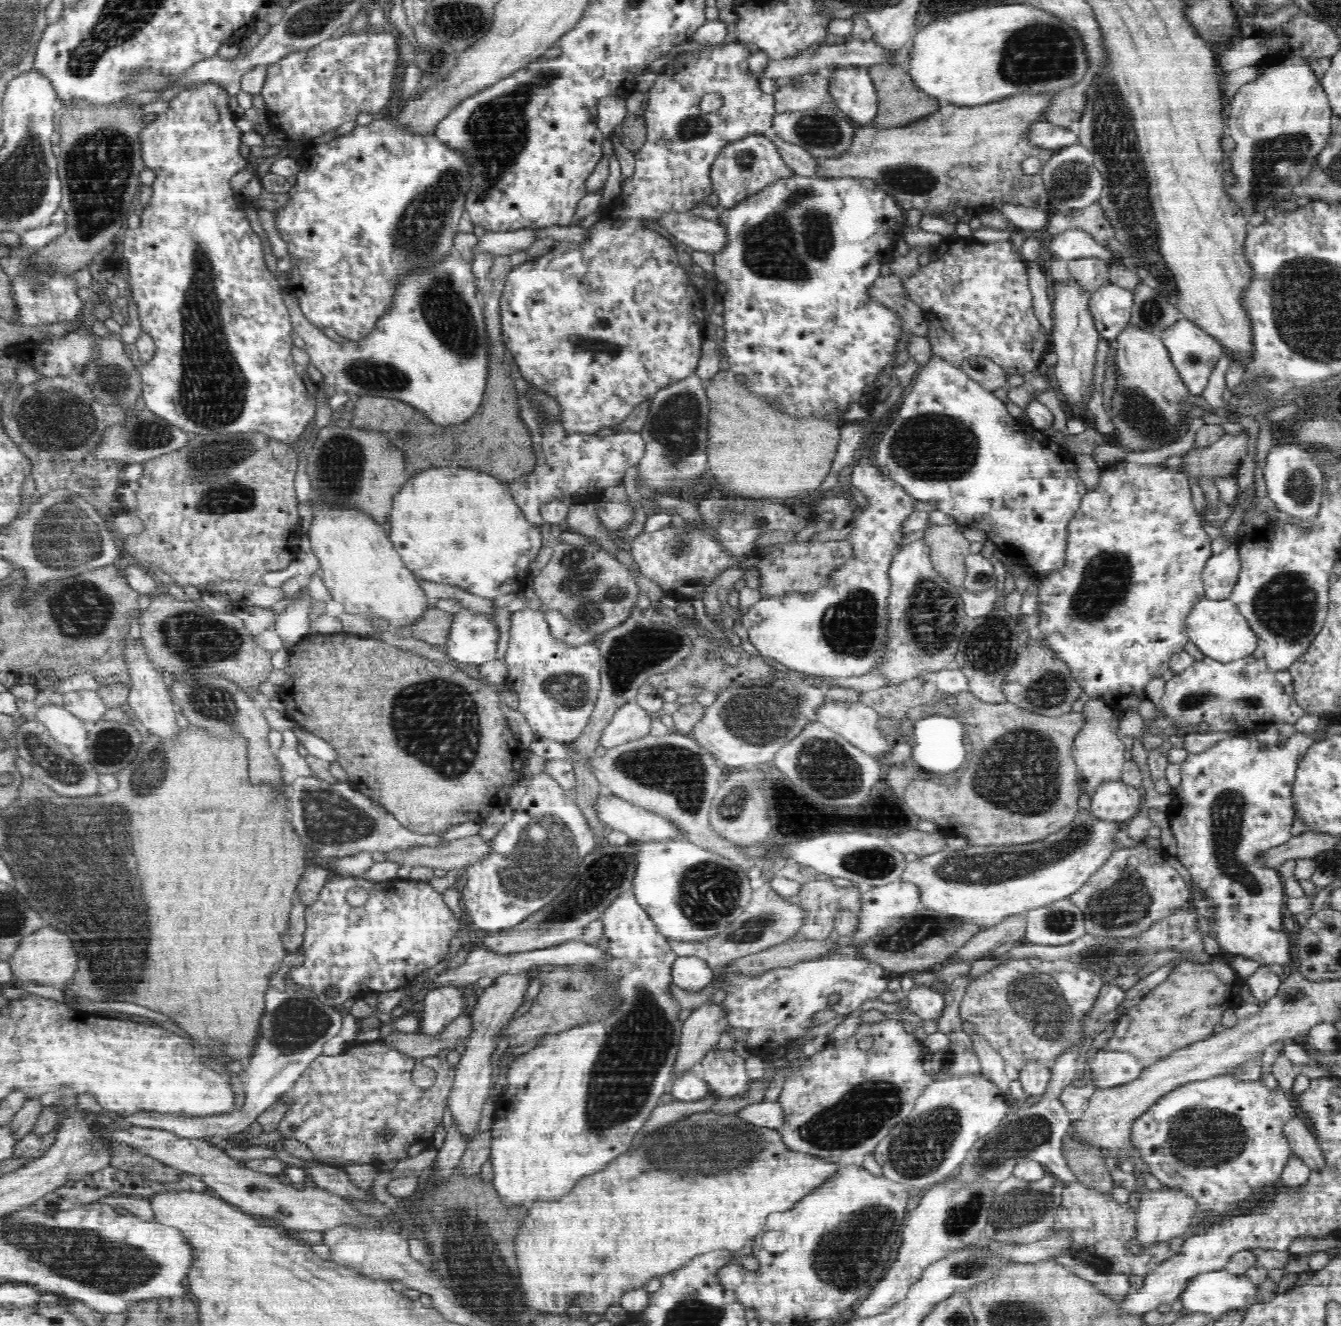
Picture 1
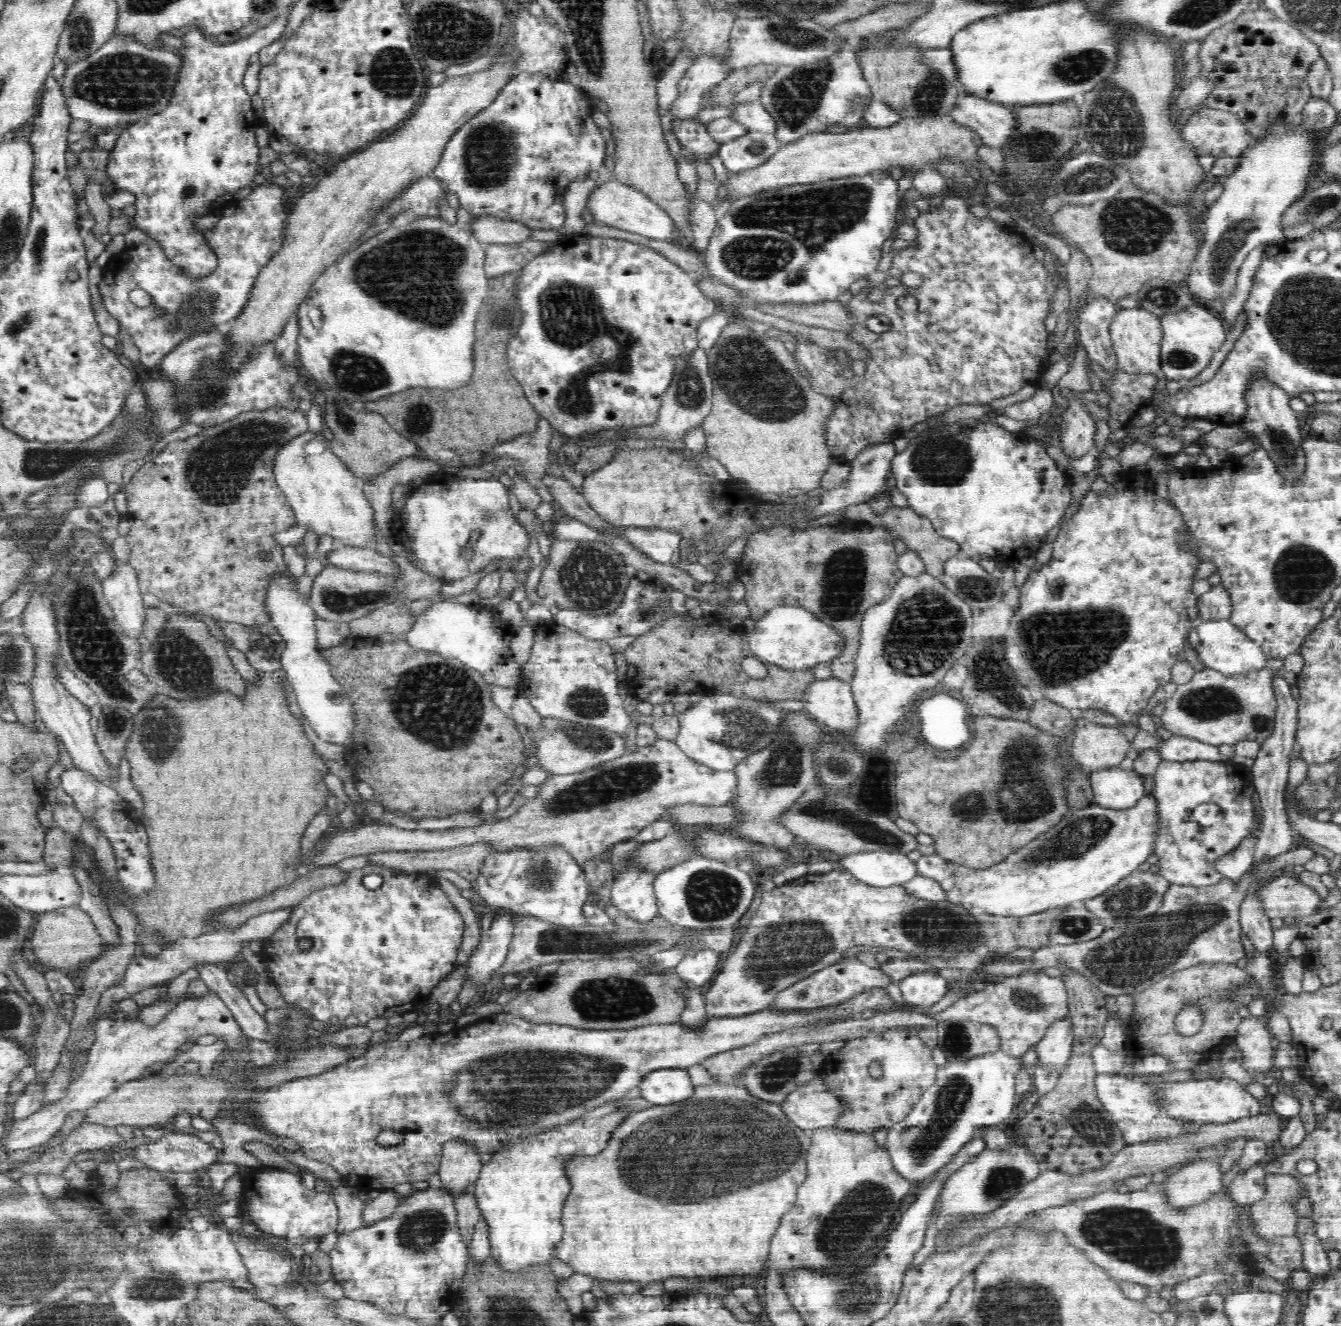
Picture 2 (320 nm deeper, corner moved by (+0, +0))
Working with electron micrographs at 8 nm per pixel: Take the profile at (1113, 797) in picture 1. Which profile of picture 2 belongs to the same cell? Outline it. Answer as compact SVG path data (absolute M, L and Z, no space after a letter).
M1119 766L1104 768L1104 770L1092 771L1091 788L1093 789L1093 804L1115 811L1124 811L1132 808L1142 797L1144 797L1144 780L1134 770L1127 772Z

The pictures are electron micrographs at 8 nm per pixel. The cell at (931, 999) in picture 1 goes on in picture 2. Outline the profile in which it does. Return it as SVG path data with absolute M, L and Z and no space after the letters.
M936 971L914 973L899 982L903 1002L909 1008L932 1007L950 990L950 981Z

